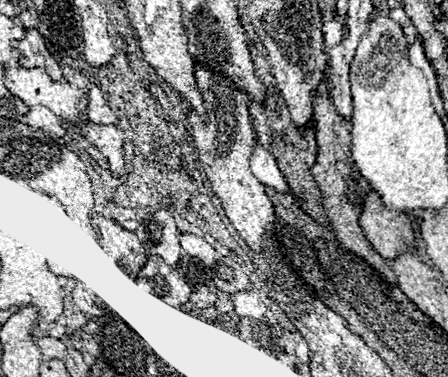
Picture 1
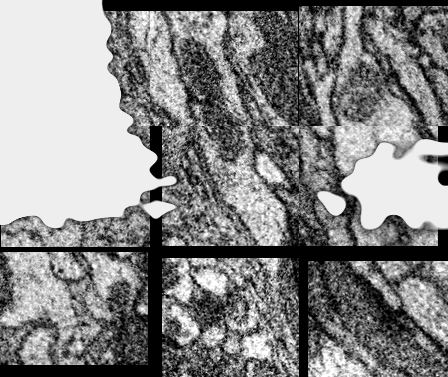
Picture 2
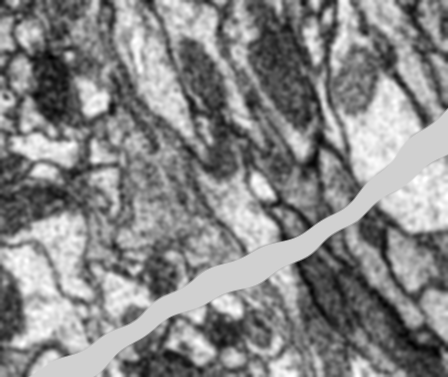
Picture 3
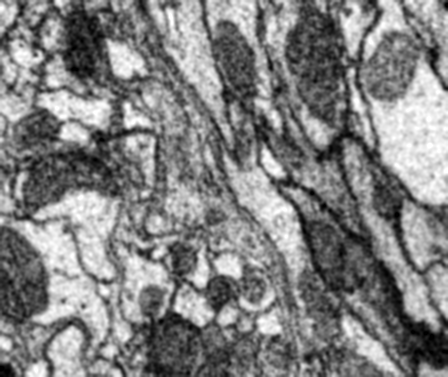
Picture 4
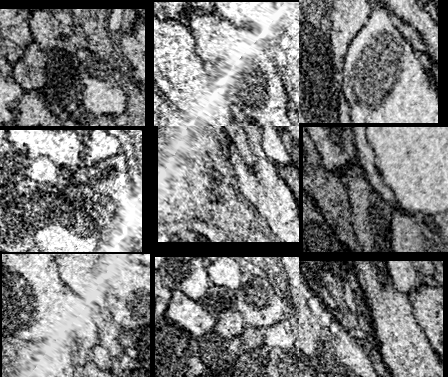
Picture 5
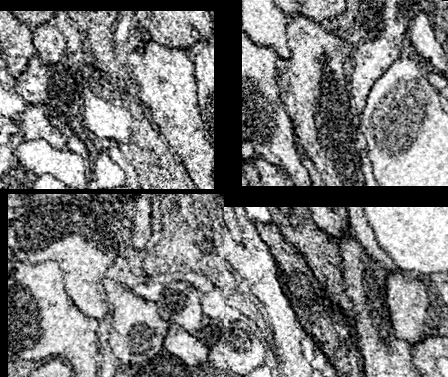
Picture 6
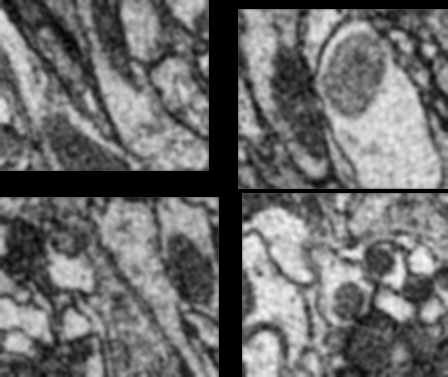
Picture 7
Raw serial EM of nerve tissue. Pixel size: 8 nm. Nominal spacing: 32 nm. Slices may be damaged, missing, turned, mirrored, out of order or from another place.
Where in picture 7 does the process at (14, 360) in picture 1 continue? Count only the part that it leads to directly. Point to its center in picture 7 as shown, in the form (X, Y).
(261, 354)

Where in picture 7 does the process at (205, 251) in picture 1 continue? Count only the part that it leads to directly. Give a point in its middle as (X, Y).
(422, 263)

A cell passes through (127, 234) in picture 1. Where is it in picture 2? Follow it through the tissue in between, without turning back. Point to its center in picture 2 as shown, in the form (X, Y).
(115, 284)

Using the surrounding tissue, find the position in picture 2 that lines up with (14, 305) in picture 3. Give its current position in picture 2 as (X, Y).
(6, 283)

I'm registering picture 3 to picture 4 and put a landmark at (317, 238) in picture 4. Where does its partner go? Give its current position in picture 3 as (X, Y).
(311, 271)

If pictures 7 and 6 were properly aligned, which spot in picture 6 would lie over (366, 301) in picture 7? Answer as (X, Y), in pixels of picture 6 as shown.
(159, 340)

